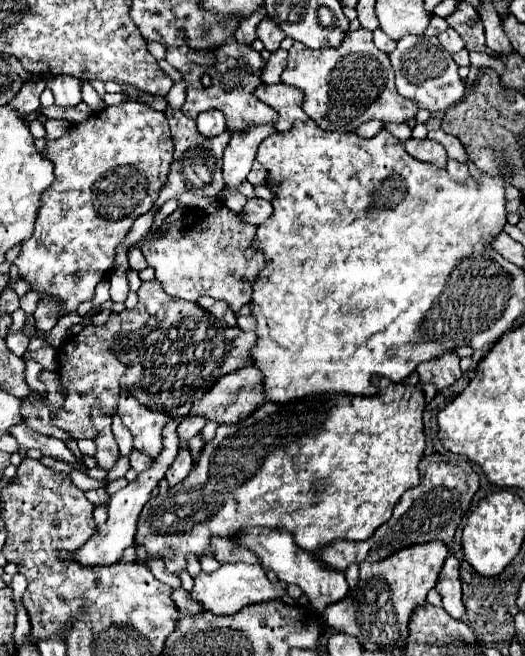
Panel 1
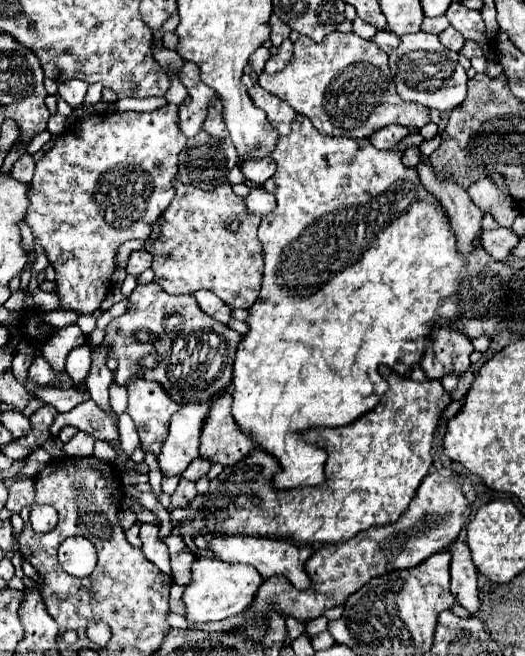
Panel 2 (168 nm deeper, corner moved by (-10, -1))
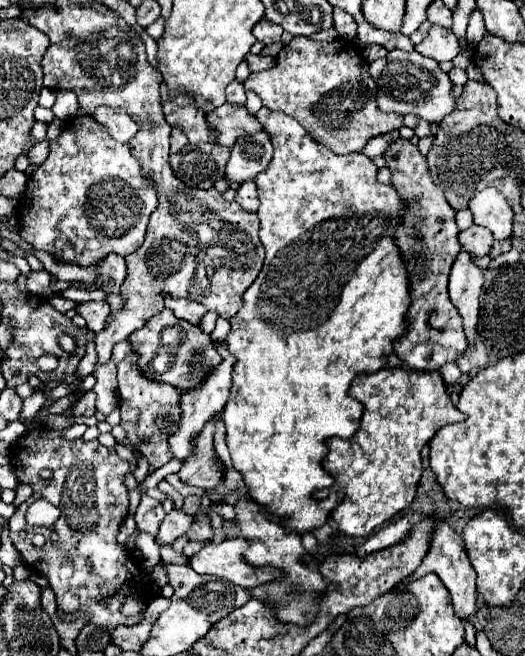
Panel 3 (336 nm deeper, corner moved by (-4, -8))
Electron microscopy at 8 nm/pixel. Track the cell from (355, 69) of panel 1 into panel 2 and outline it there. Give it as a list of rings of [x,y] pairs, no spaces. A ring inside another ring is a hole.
[[[334,31],[322,43],[298,37],[286,69],[274,75],[260,73],[258,83],[268,93],[286,101],[296,113],[306,115],[328,137],[368,139],[374,131],[392,123],[420,129],[430,121],[426,107],[398,97],[388,55],[374,41],[366,41],[354,33]]]

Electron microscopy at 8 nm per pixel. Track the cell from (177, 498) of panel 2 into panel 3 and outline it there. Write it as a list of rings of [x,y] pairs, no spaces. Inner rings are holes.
[[[172,508],[172,512],[168,512],[164,522],[160,524],[156,542],[158,544],[172,544],[178,536],[182,536],[190,528],[192,522],[194,522],[194,518],[190,514],[186,514],[184,508]]]

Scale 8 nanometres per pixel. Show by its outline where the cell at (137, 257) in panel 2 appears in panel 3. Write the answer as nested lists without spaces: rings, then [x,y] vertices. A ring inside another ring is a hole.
[[[108,254],[108,258],[100,260],[100,276],[96,286],[106,290],[108,294],[116,294],[122,288],[122,282],[126,278],[126,260],[118,254]]]

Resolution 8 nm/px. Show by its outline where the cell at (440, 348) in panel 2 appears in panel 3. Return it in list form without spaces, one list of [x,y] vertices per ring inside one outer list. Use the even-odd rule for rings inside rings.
[[[398,138],[384,152],[388,168],[392,170],[392,184],[400,190],[400,196],[408,202],[408,210],[394,232],[400,254],[410,274],[412,306],[408,312],[408,332],[396,342],[396,354],[416,372],[436,372],[448,362],[456,362],[466,350],[466,334],[462,330],[462,318],[448,298],[448,274],[450,266],[460,252],[458,226],[454,210],[448,206],[444,192],[432,182],[426,158],[420,150],[404,138]]]

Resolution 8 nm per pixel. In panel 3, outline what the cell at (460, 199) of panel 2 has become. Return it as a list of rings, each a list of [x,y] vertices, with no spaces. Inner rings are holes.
[[[464,248],[456,256],[450,272],[450,300],[458,308],[464,320],[464,332],[468,336],[468,346],[474,348],[478,340],[476,324],[478,324],[478,298],[484,284],[482,268],[474,264],[474,256]]]

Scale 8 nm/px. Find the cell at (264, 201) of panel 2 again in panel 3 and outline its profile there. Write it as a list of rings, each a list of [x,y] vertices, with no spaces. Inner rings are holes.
[[[244,182],[238,192],[236,192],[236,202],[248,210],[248,212],[256,212],[258,206],[260,206],[260,200],[258,200],[258,188],[254,182]]]

